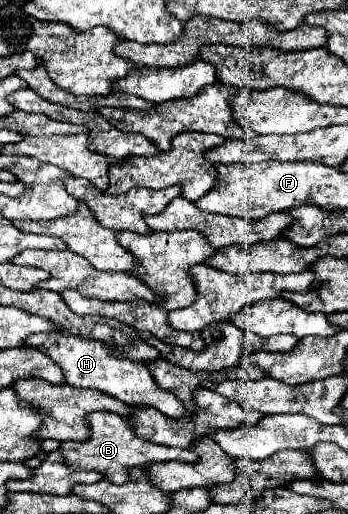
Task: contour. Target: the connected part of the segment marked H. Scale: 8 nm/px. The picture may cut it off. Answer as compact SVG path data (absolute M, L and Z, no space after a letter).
M60 331L52 333L36 333L28 337L26 345L36 347L50 355L64 371L66 383L72 387L90 387L96 391L104 391L110 397L116 397L128 405L136 407L152 407L160 411L162 415L170 419L182 419L190 417L192 413L178 401L174 393L168 393L166 389L160 389L154 381L154 377L148 371L148 365L144 361L132 361L130 357L116 357L116 347L106 345L94 339L82 339L76 335L66 335Z

